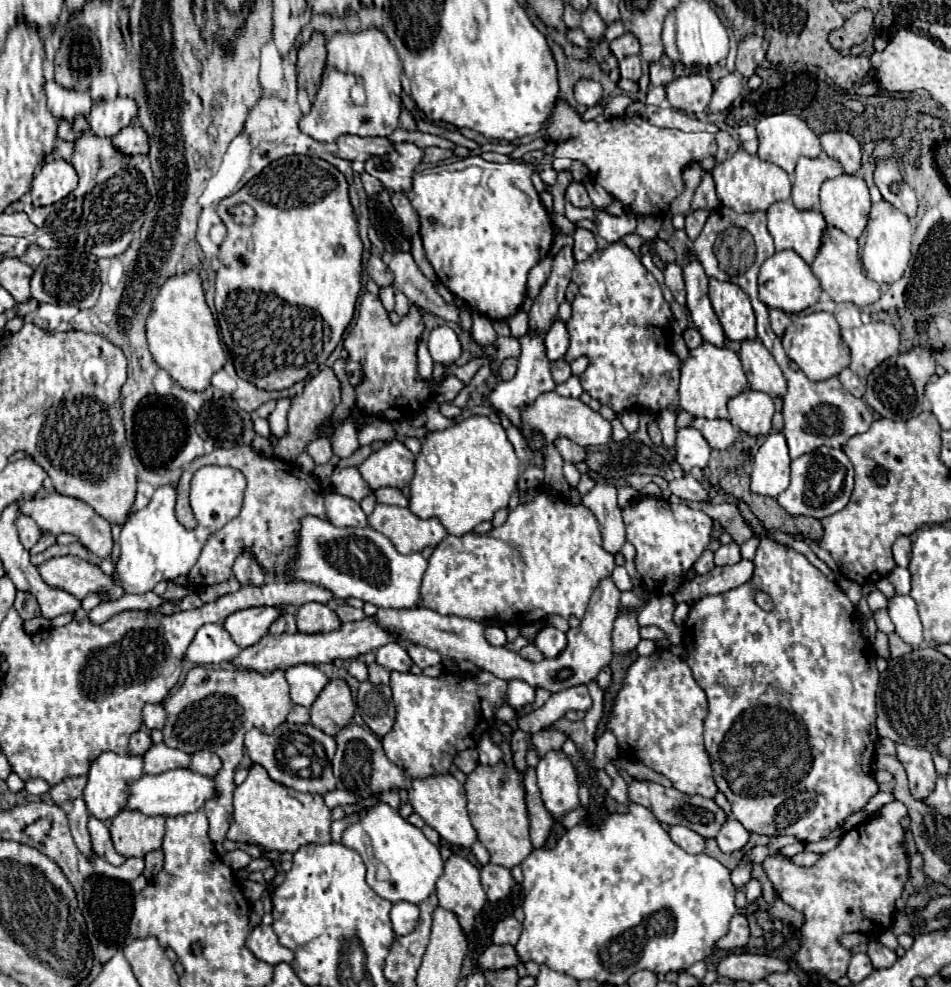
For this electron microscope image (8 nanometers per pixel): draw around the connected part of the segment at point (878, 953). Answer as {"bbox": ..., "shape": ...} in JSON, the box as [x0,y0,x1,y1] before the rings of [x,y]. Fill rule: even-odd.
{"bbox":[868,941,898,969],"shape":[[[872,941],[872,943],[868,945],[868,957],[870,957],[874,969],[886,969],[886,967],[892,967],[894,961],[898,959],[894,951],[890,951],[888,947],[884,947],[884,945],[878,943],[878,941]]]}

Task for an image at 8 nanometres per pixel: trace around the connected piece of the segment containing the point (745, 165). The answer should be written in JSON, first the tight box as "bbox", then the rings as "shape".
{"bbox":[712,149,790,213],"shape":[[[738,149],[730,159],[726,159],[722,165],[718,165],[712,171],[712,177],[716,181],[716,193],[722,201],[722,205],[732,207],[736,213],[752,213],[752,211],[766,211],[776,201],[788,201],[790,199],[790,179],[788,175],[772,163],[766,163],[758,159],[756,155],[748,155],[744,149]]]}

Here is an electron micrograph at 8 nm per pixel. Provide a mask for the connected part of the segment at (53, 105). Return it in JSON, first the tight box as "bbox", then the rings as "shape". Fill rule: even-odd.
{"bbox":[44,63,94,121],"shape":[[[48,63],[44,67],[44,93],[48,101],[48,109],[56,119],[66,119],[72,121],[76,115],[86,115],[94,101],[90,99],[88,91],[76,93],[72,89],[64,89],[54,81],[54,73],[48,69]]]}

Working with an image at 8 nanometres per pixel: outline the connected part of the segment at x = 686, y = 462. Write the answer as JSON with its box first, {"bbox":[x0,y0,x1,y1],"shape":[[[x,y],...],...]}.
{"bbox":[676,427,710,473],"shape":[[[694,427],[678,429],[676,435],[676,461],[680,467],[690,473],[696,469],[704,469],[710,459],[710,445],[702,437],[702,433]]]}

